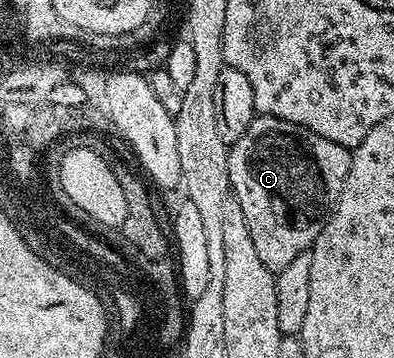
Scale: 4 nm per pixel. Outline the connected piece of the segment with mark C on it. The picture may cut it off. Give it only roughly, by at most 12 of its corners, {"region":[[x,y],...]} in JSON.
{"region":[[254,116],[229,187],[259,263],[313,248],[352,152]]}

